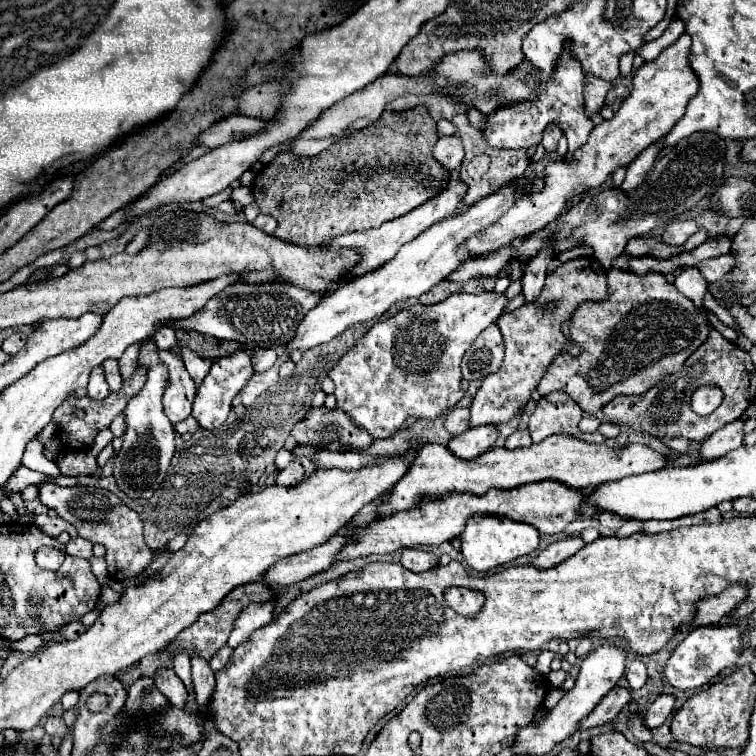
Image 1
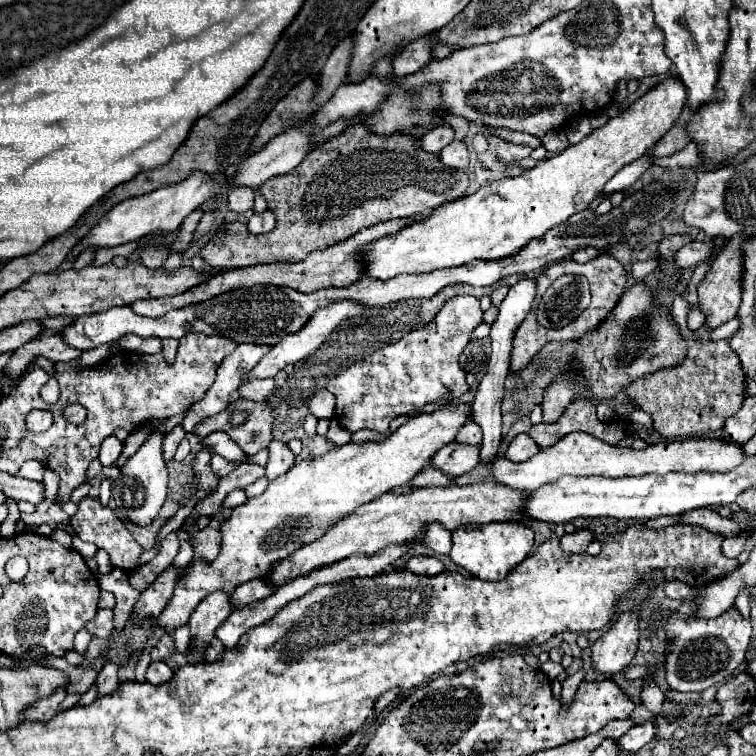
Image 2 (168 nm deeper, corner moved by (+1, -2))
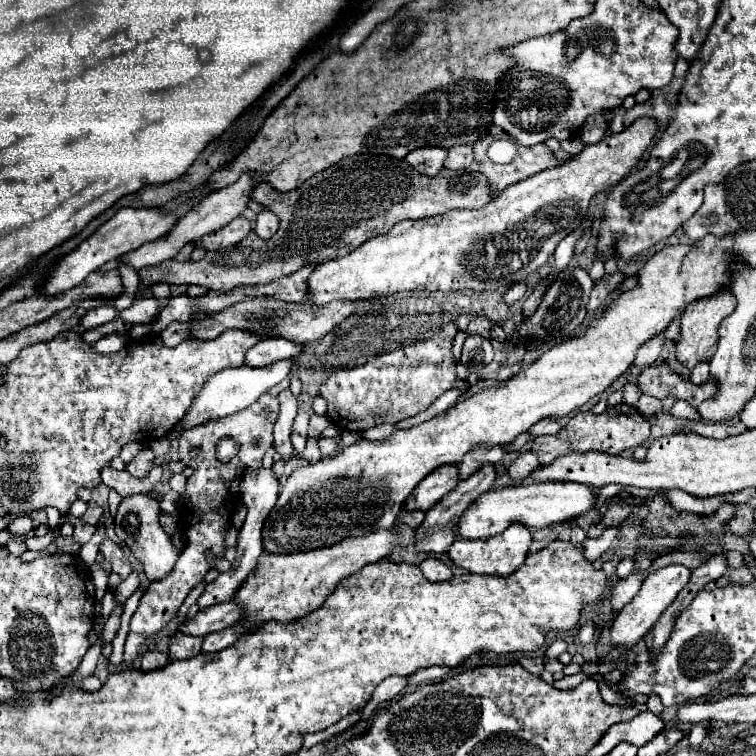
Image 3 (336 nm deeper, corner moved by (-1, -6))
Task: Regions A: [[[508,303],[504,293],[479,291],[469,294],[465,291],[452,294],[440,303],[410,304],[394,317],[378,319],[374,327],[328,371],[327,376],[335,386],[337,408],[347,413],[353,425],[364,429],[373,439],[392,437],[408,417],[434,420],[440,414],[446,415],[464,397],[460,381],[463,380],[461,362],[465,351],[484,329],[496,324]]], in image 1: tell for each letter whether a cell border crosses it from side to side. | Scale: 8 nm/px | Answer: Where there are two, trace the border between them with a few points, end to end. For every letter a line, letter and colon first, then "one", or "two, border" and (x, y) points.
A: one

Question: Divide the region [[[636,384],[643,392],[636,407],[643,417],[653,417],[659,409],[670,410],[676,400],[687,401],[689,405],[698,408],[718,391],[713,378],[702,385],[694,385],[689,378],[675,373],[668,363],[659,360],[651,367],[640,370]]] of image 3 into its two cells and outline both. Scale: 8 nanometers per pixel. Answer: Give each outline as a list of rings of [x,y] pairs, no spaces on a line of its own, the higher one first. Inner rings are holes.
[[[657,360],[651,367],[640,370],[636,380],[645,395],[665,399],[674,397],[676,400],[687,401],[693,407],[700,407],[701,403],[712,399],[718,388],[713,378],[709,378],[702,385],[694,385],[689,378],[683,378],[675,373],[668,363]]]
[[[641,395],[638,406],[636,407],[643,417],[651,416],[653,417],[656,411],[659,409],[670,410],[675,404],[676,399],[674,397],[666,397],[665,399],[657,399],[657,397],[651,397],[650,395]]]

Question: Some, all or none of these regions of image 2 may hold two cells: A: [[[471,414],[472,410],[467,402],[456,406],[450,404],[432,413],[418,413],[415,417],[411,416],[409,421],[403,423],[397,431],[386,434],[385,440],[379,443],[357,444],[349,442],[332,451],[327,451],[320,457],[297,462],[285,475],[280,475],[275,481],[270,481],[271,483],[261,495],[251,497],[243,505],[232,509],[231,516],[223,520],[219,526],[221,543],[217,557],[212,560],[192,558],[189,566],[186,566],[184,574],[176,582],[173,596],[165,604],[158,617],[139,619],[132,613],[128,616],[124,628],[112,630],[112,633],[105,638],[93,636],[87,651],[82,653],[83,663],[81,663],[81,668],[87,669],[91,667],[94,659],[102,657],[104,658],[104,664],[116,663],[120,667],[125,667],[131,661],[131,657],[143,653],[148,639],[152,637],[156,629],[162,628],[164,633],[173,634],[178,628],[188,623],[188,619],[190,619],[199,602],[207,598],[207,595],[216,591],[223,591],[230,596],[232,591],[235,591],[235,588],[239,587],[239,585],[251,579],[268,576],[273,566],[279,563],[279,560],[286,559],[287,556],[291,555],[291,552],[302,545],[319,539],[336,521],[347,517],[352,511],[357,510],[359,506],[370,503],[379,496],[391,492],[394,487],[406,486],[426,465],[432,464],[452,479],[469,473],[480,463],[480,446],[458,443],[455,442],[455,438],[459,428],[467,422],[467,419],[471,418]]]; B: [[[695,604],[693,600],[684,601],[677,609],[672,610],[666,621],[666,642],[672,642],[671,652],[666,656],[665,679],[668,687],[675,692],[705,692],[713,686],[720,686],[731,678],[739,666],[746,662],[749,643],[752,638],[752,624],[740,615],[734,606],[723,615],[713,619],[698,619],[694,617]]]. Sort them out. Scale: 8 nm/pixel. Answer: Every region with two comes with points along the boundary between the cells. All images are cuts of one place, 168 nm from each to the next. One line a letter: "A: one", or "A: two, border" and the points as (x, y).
A: two, border (454, 441), (444, 445), (430, 460), (431, 463)
B: one

